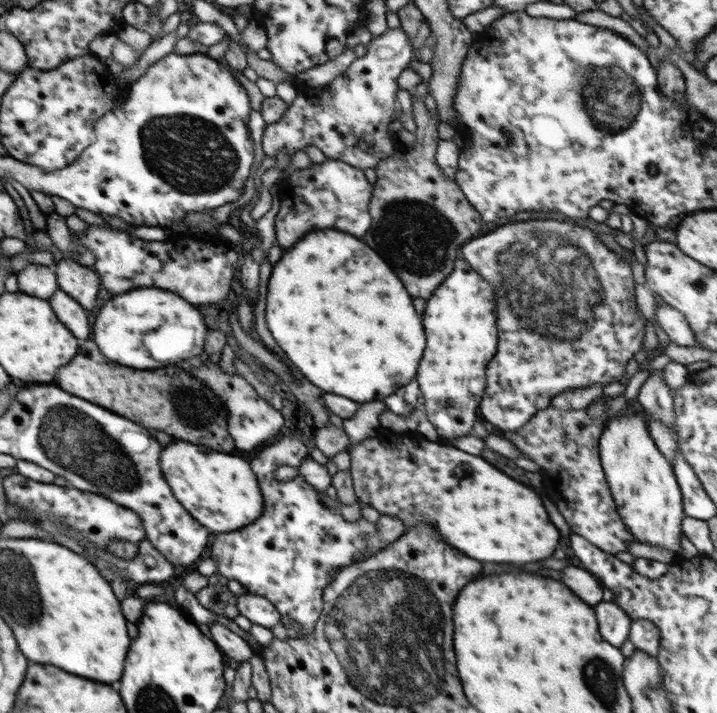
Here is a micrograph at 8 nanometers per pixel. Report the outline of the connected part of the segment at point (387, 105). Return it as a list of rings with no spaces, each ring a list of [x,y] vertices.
[[[401,27],[386,29],[382,36],[372,38],[367,47],[366,54],[356,57],[343,74],[326,86],[302,88],[302,94],[297,94],[282,118],[264,129],[262,141],[257,145],[258,156],[276,158],[278,152],[292,156],[315,146],[327,158],[338,159],[363,171],[375,169],[384,158],[392,156],[397,151],[397,138],[388,131],[388,126],[396,119],[397,80],[413,60],[414,51]]]

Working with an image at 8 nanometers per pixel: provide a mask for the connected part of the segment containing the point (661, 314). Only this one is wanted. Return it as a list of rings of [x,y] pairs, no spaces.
[[[662,303],[656,307],[655,317],[657,325],[668,334],[672,343],[685,347],[700,347],[686,317],[679,310],[668,303]]]

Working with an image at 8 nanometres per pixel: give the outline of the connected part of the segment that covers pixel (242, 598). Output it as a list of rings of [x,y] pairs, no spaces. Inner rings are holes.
[[[240,592],[237,597],[237,608],[250,622],[263,628],[272,629],[281,622],[281,616],[275,606],[262,595]]]

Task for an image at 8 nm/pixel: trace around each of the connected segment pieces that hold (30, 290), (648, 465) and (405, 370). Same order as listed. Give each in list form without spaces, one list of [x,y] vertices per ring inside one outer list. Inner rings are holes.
[[[30,264],[17,274],[19,292],[48,300],[59,290],[56,274],[48,266]]]
[[[618,413],[609,417],[599,438],[599,452],[606,480],[615,501],[618,513],[630,533],[636,537],[636,542],[663,547],[672,551],[676,557],[680,556],[679,544],[681,542],[684,512],[682,507],[682,494],[671,461],[666,459],[656,447],[654,440],[648,433],[648,425],[640,414]]]
[[[316,230],[306,234],[298,244],[294,244],[290,250],[286,250],[282,254],[282,258],[276,262],[276,266],[272,268],[272,274],[268,281],[268,298],[266,298],[266,322],[268,322],[268,330],[272,332],[274,340],[278,342],[278,346],[286,352],[286,356],[292,360],[292,364],[304,374],[306,380],[310,380],[314,386],[332,392],[332,394],[340,394],[346,396],[350,400],[356,402],[368,402],[368,400],[384,400],[386,396],[390,396],[396,388],[402,388],[404,384],[412,382],[412,378],[416,376],[416,368],[420,364],[424,346],[426,346],[426,336],[424,336],[424,328],[422,328],[422,318],[416,314],[412,298],[408,296],[406,288],[402,286],[400,278],[390,270],[390,266],[374,252],[370,250],[370,246],[366,246],[364,242],[360,242],[358,238],[338,232],[338,230]]]

